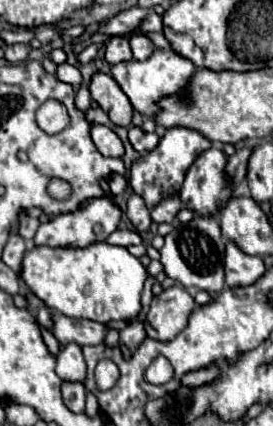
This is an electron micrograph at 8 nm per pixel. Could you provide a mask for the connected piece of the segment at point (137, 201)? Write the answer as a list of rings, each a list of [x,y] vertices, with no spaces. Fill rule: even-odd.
[[[139,195],[129,197],[125,215],[131,219],[137,233],[145,233],[149,229],[149,225],[151,225],[151,211],[147,209],[143,197],[139,197]]]

